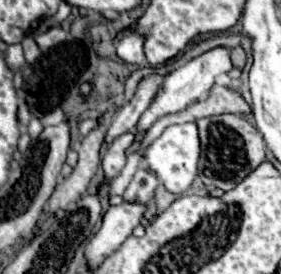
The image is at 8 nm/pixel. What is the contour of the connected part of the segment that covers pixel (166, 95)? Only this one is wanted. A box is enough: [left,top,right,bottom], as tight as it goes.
[125,48,231,156]

